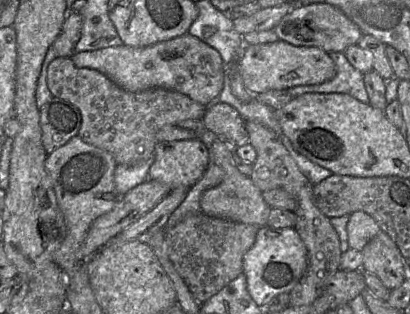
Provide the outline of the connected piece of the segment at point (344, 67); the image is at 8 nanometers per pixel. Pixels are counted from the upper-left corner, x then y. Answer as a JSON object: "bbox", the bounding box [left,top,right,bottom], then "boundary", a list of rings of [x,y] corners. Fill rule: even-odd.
{"bbox":[287,52,370,103],"boundary":[[[343,52],[328,53],[336,65],[336,75],[316,85],[301,85],[287,89],[292,98],[306,93],[344,93],[363,103],[370,103],[363,74],[348,61]]]}

